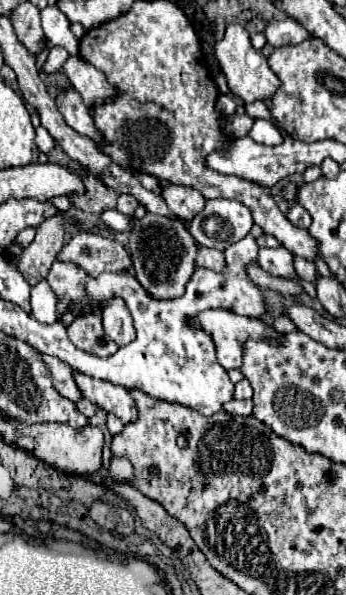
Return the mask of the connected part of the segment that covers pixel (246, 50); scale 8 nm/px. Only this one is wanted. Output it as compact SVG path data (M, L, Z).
M230 24L226 28L226 34L224 34L224 38L220 42L216 42L214 52L216 52L216 58L220 62L222 72L228 78L230 92L234 96L242 98L244 104L250 104L254 100L268 100L278 90L278 86L280 86L278 76L270 70L270 66L266 62L266 56L260 50L252 48L250 36L248 36L248 32L240 24Z

